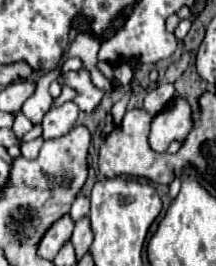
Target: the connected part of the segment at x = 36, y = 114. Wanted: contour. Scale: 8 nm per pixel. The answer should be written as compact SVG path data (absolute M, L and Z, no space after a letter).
M59 64L55 70L47 72L47 74L43 74L41 78L35 80L35 92L33 92L31 98L27 98L27 102L23 104L23 114L25 114L33 124L39 124L39 122L43 120L45 112L51 108L53 98L51 98L51 94L49 94L49 84L51 84L55 78L59 78L59 74L61 74L61 64Z

